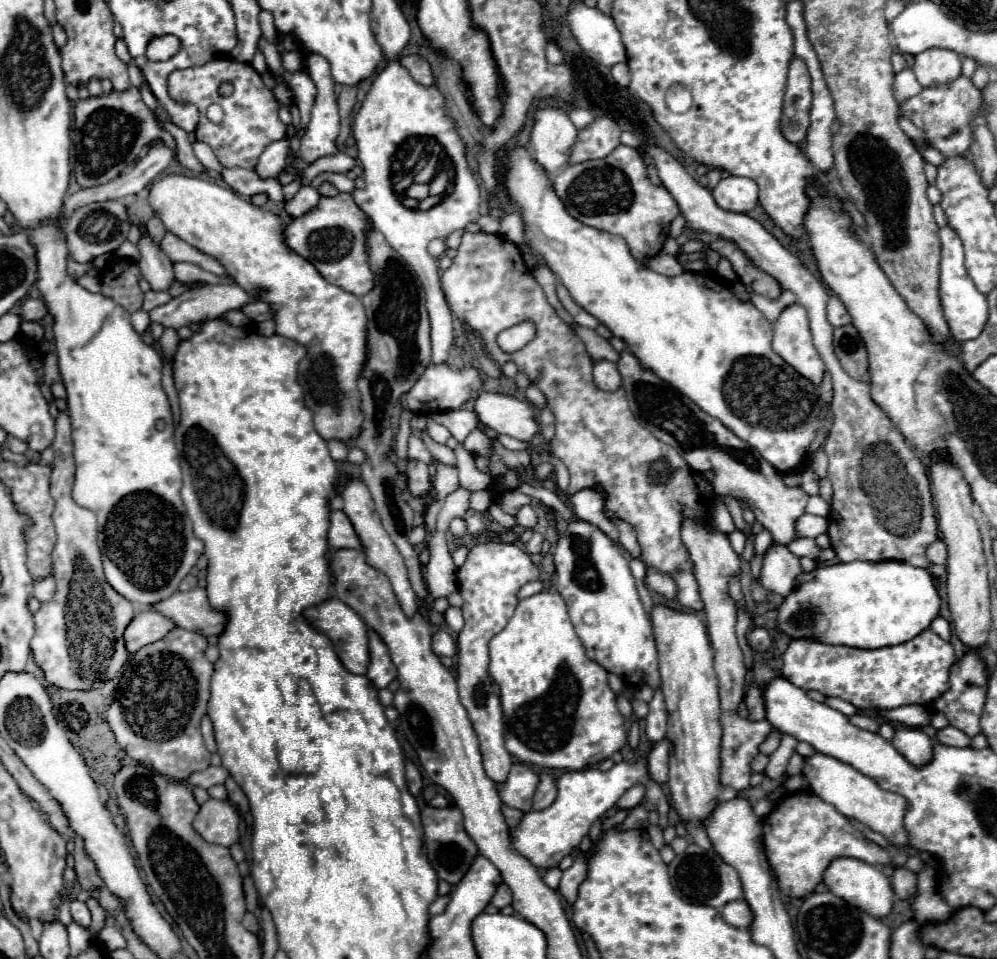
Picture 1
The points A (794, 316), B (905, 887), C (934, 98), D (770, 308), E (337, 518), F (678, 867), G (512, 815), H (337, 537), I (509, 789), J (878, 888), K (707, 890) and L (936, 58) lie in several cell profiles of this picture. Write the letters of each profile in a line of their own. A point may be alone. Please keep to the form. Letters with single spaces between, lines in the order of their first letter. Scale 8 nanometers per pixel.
A
B
C
D
E H
F K
G
I
J
L

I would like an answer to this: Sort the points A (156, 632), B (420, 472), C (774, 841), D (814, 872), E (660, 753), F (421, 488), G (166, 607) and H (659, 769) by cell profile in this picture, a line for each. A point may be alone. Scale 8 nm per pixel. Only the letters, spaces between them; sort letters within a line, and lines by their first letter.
A
B F
C D
E H
G

